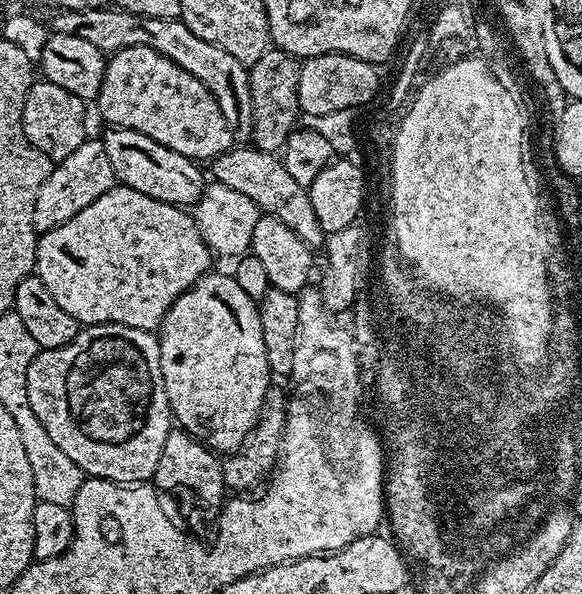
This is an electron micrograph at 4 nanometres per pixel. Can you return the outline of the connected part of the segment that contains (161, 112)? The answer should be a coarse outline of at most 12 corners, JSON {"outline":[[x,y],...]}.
{"outline":[[153,46],[109,56],[96,104],[191,161],[235,146],[217,99]]}

